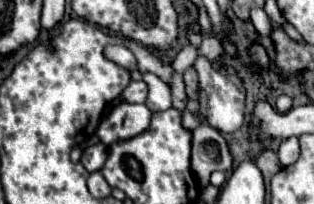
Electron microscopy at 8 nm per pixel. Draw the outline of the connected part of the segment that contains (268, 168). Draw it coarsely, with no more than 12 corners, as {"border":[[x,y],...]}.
{"border":[[270,149],[260,153],[256,165],[266,187],[272,175],[282,169],[278,155]]}

